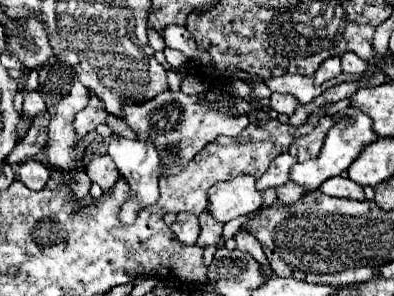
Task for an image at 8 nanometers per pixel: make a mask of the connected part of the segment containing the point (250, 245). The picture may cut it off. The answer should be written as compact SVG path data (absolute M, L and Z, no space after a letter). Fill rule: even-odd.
M240 230L240 232L234 236L234 240L236 240L238 248L240 248L244 254L252 254L254 260L260 260L260 268L264 268L264 278L270 280L270 278L274 276L274 272L272 272L272 268L270 268L270 264L268 264L268 258L264 256L264 252L262 252L258 240L256 240L252 234L244 232L244 230Z

